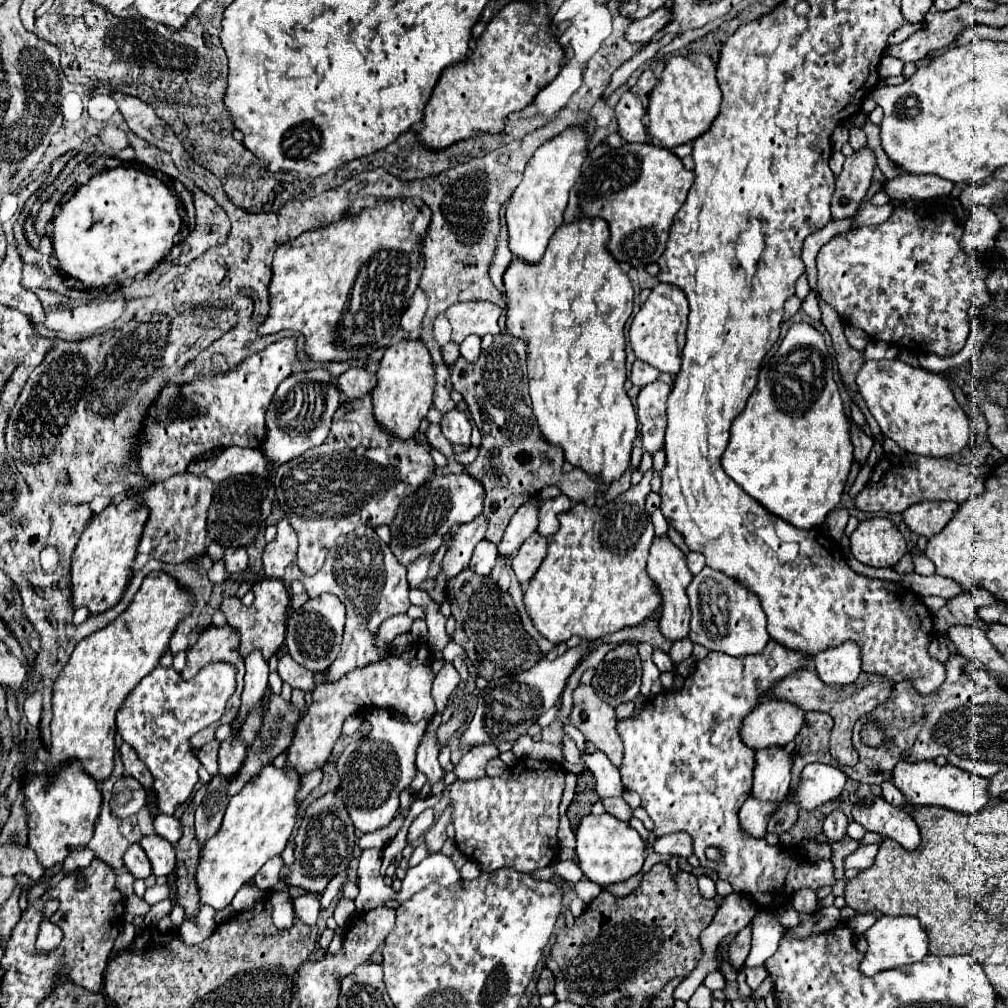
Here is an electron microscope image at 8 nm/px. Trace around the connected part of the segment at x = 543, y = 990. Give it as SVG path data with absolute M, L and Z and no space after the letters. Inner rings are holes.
M544 968L542 974L540 974L540 980L538 980L538 994L552 994L554 992L554 974L550 968Z

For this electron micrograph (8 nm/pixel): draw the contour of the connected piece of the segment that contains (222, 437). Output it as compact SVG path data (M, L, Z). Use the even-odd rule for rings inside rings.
M284 338L248 356L228 374L196 378L180 388L168 386L150 408L144 444L140 446L140 466L134 466L134 470L142 472L150 482L164 482L174 474L184 474L194 458L200 458L212 448L260 448L266 438L266 410L276 388L292 374L296 360L296 338Z

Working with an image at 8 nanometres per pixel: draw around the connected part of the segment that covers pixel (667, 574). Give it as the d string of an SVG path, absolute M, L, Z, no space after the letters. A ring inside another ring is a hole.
M668 536L654 538L654 542L650 546L650 556L648 556L648 574L658 584L658 590L662 596L662 612L660 612L662 634L670 640L680 640L680 638L688 636L690 606L688 606L686 588L688 588L688 582L692 580L692 572L686 566L684 552L676 544L672 544L672 540Z

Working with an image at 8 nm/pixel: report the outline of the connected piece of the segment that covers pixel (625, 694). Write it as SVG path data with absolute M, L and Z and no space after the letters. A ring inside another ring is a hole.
M624 642L610 650L596 666L592 686L606 704L616 708L622 702L636 700L640 692L640 676L642 662L638 656L638 646Z

